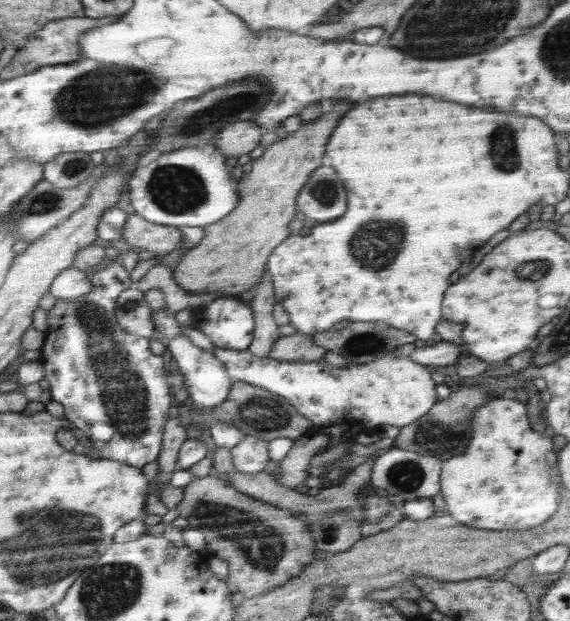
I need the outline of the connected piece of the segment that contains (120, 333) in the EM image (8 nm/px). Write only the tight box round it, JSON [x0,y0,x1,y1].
[40,254,172,469]

